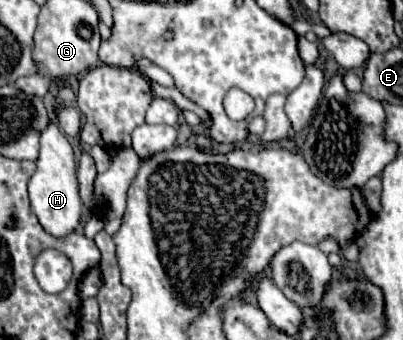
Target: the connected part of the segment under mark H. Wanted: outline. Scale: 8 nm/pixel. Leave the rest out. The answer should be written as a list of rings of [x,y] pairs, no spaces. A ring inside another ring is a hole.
[[[53,120],[39,134],[39,144],[41,144],[41,154],[37,158],[35,174],[29,180],[31,210],[49,234],[61,238],[79,226],[81,210],[83,210],[83,202],[79,198],[79,182],[77,182],[73,148],[71,148],[67,136],[59,130],[57,122],[53,122]]]

